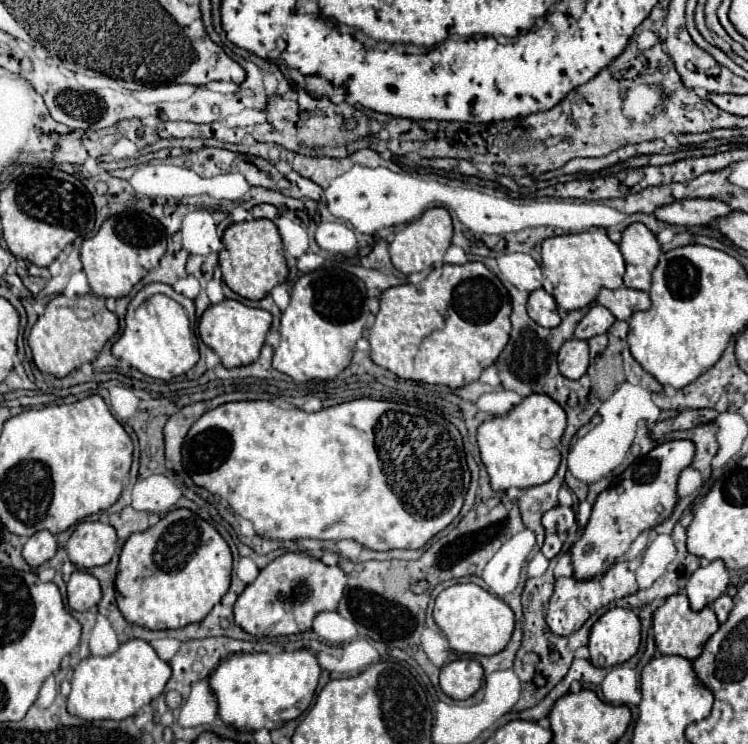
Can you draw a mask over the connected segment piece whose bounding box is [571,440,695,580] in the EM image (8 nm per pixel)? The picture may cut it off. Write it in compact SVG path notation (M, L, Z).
M673 440L659 444L647 456L639 458L621 478L617 478L605 492L601 492L593 504L591 518L581 538L571 548L573 576L579 580L591 580L591 576L603 576L617 558L621 558L629 544L645 530L655 528L659 522L671 516L677 504L677 478L695 456L695 446L689 440Z

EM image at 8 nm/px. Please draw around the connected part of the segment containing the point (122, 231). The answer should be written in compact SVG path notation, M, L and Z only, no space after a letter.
M123 212L103 222L93 238L87 238L81 246L83 272L89 278L91 292L103 298L123 298L131 288L159 264L167 250L163 226L141 212Z

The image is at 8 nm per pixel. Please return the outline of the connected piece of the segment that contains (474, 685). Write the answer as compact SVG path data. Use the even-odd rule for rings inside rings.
M455 660L441 668L439 686L453 700L467 700L483 682L483 668L475 660Z

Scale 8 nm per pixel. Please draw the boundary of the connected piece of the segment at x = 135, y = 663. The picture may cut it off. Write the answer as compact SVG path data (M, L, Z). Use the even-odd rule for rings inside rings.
M127 640L111 656L103 656L103 658L89 656L77 664L77 668L73 670L73 678L71 678L71 694L67 696L67 712L83 720L125 720L133 716L135 712L139 712L153 698L163 694L169 678L171 678L169 664L157 656L157 652L151 648L149 642Z

